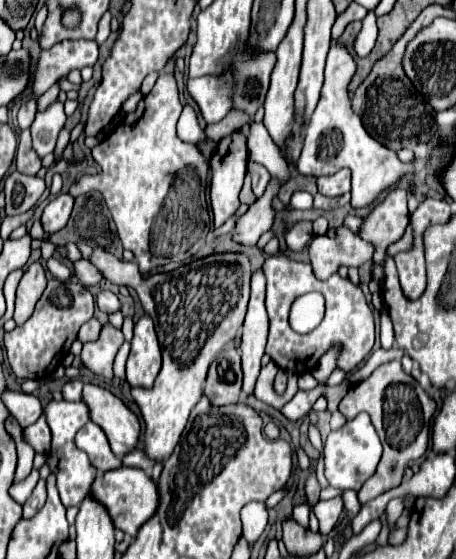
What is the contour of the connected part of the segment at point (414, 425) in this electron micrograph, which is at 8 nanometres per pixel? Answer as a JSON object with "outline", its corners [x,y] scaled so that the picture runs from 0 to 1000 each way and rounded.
{"outline":[[[877,646],[833,653],[807,678],[798,678],[785,689],[772,689],[759,710],[746,717],[741,732],[759,750],[776,750],[789,735],[803,735],[816,746],[816,757],[842,796],[842,814],[829,828],[829,839],[785,878],[789,900],[803,900],[838,886],[842,878],[873,871],[895,825],[921,821],[921,814],[930,814],[930,807],[939,803],[943,757],[956,735],[956,721],[952,714],[930,710],[925,699],[917,703],[912,678],[886,667]]]}

